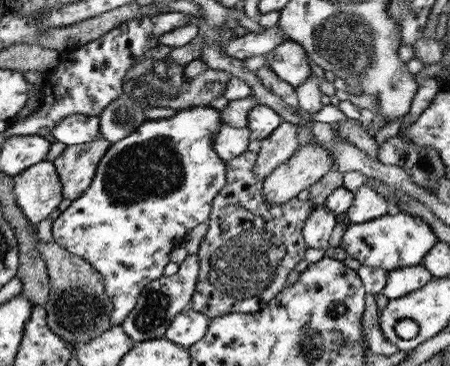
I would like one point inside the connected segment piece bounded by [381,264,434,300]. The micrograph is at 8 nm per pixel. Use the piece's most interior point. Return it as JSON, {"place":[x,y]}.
{"place":[402,281]}

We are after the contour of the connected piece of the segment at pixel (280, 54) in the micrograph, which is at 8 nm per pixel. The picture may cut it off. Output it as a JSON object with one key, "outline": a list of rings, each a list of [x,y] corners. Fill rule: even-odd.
{"outline":[[[288,39],[265,56],[267,66],[293,87],[303,83],[312,73],[303,46]]]}

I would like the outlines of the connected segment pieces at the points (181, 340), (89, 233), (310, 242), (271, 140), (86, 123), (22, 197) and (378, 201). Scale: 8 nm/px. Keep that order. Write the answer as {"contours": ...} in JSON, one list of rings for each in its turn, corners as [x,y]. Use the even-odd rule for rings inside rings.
{"contours":[[[[192,308],[180,311],[167,326],[165,338],[188,348],[196,344],[208,330],[210,318]]],[[[211,106],[190,107],[177,112],[172,118],[144,122],[126,138],[112,143],[106,154],[102,155],[90,187],[53,220],[51,231],[54,241],[71,254],[87,260],[102,275],[102,280],[105,282],[105,293],[110,297],[113,304],[113,309],[109,314],[112,325],[120,325],[136,306],[142,289],[153,280],[163,276],[164,267],[170,262],[170,253],[184,244],[187,234],[195,226],[207,222],[214,197],[226,186],[226,161],[220,159],[214,151],[214,136],[218,134],[220,125],[222,125],[222,114]]],[[[316,206],[304,223],[302,234],[307,248],[326,251],[330,248],[328,241],[336,226],[336,214],[323,206]]],[[[284,121],[268,138],[264,138],[255,160],[256,178],[268,177],[280,164],[290,159],[302,144],[298,136],[300,126]]],[[[70,114],[55,126],[52,134],[57,142],[72,148],[94,141],[99,136],[99,116]]],[[[46,159],[14,177],[12,187],[17,205],[33,224],[46,219],[64,199],[56,167]]],[[[362,185],[354,193],[352,204],[346,211],[346,216],[348,216],[351,223],[362,223],[378,218],[386,212],[389,212],[387,200],[370,187]]]]}

